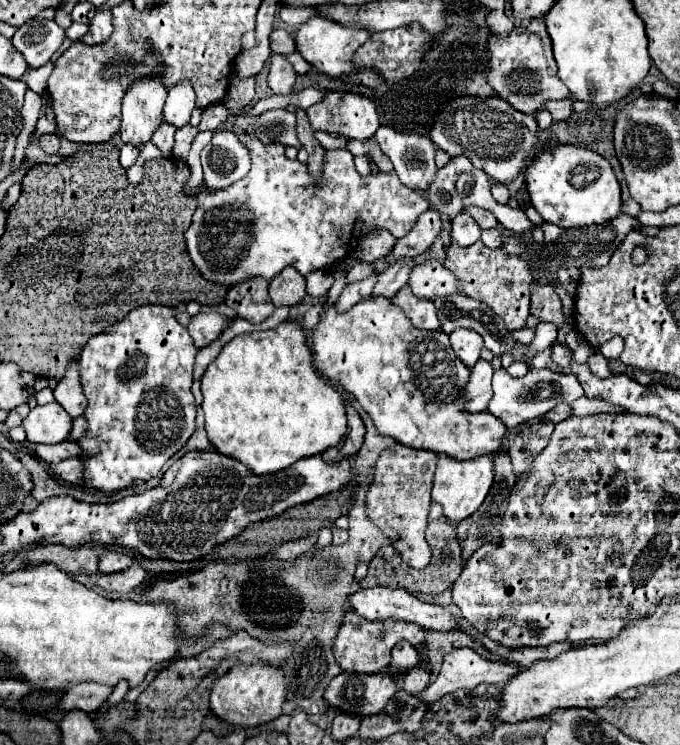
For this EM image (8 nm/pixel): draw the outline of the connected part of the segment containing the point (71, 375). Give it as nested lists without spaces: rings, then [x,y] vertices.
[[[71,362],[67,366],[65,378],[55,388],[55,402],[59,402],[71,418],[83,416],[83,412],[87,408],[87,400],[85,400],[85,394],[81,390],[81,382],[79,382],[79,374],[77,374],[77,362],[75,364]]]

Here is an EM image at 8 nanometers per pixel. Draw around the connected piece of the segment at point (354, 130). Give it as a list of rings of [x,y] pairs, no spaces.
[[[329,92],[325,100],[307,108],[307,114],[313,130],[337,132],[355,140],[369,140],[381,126],[373,100],[351,92]]]

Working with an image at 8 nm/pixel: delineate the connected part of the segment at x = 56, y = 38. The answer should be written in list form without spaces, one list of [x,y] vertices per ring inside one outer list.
[[[33,18],[17,28],[11,44],[31,68],[41,68],[49,62],[51,54],[61,46],[63,40],[65,30],[57,26],[55,20]]]

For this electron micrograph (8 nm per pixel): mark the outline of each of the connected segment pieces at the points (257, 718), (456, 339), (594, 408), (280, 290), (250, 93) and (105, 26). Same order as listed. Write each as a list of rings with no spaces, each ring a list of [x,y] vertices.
[[[255,662],[251,666],[237,664],[215,682],[211,690],[211,712],[233,726],[253,728],[259,724],[267,724],[283,714],[281,706],[285,702],[285,694],[285,676],[279,666],[275,668],[273,664],[263,662]]]
[[[455,330],[453,334],[449,334],[449,338],[451,338],[451,348],[457,354],[457,358],[465,362],[469,368],[473,368],[483,348],[481,336],[473,330]]]
[[[581,396],[571,406],[573,406],[573,416],[587,416],[587,414],[601,414],[601,412],[617,414],[613,412],[613,408],[609,408],[609,404],[601,404],[601,400],[589,400],[587,396]]]
[[[287,268],[269,282],[269,296],[277,308],[297,306],[305,298],[305,278],[295,268]]]
[[[255,78],[241,80],[241,82],[235,82],[233,88],[229,88],[227,102],[223,106],[229,110],[231,116],[239,116],[241,110],[251,104],[253,96],[255,96]]]
[[[97,10],[93,20],[89,22],[89,32],[81,38],[85,44],[93,46],[93,44],[101,44],[105,42],[113,32],[113,24],[111,24],[111,12],[109,10]]]

